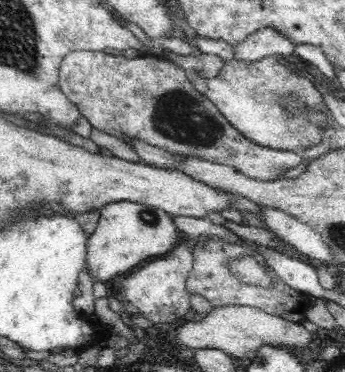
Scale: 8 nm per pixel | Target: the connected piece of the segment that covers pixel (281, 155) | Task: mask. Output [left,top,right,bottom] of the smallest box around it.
[57,51,303,180]

